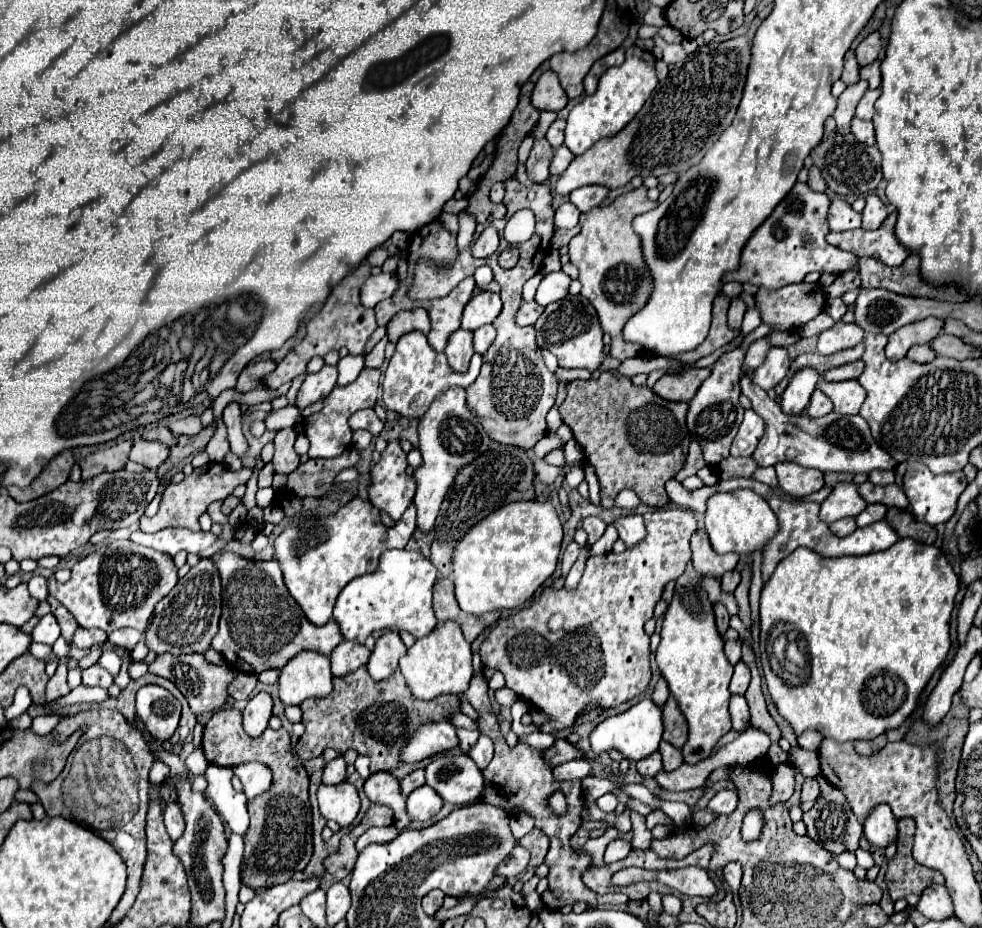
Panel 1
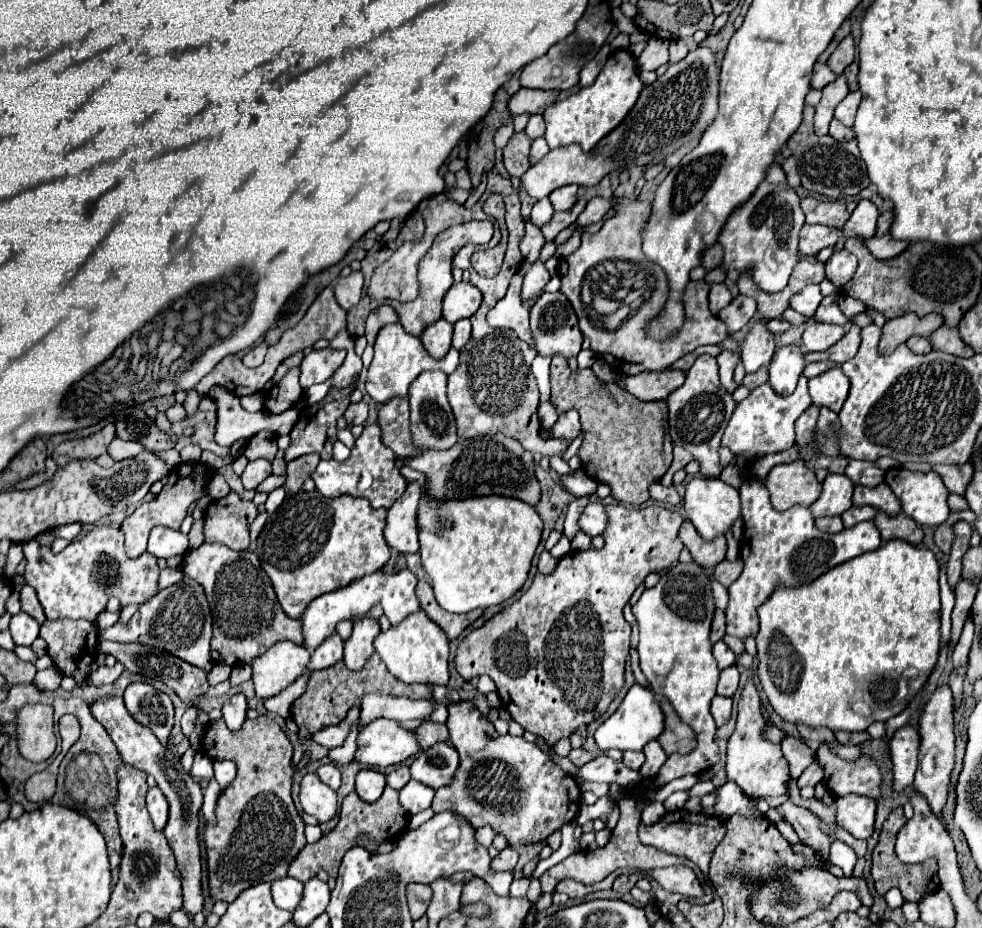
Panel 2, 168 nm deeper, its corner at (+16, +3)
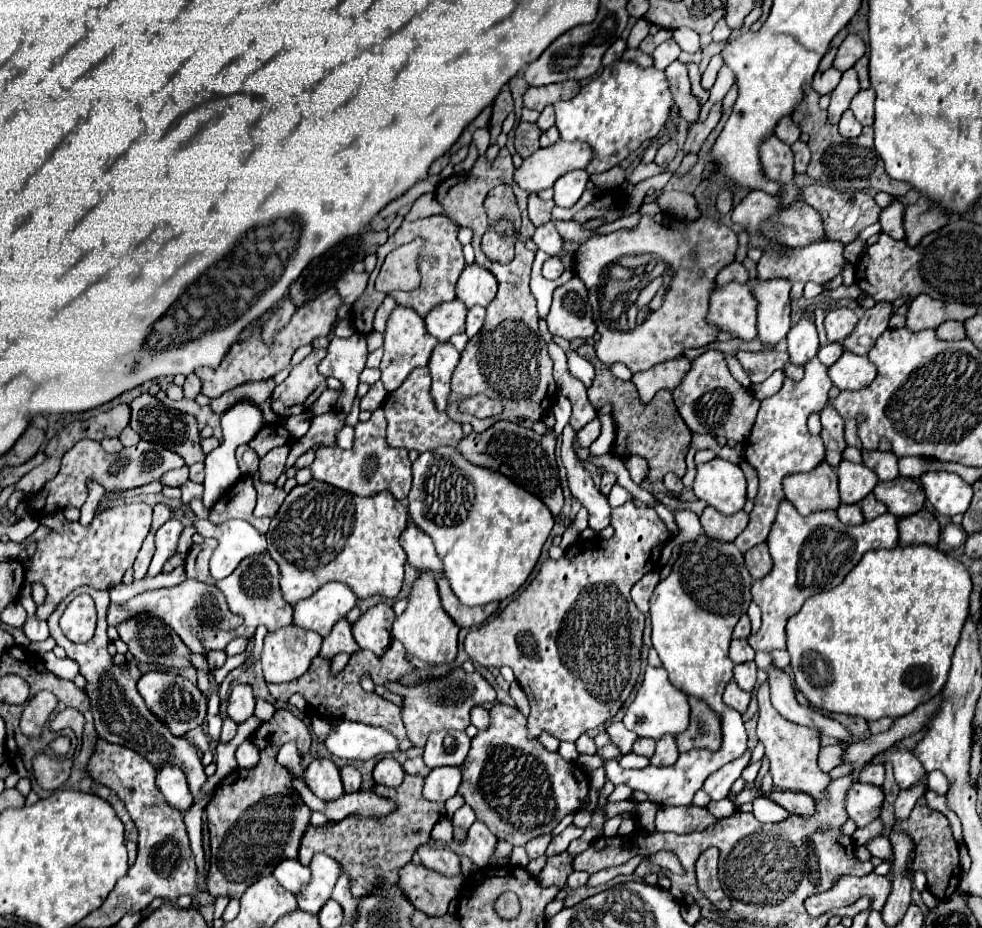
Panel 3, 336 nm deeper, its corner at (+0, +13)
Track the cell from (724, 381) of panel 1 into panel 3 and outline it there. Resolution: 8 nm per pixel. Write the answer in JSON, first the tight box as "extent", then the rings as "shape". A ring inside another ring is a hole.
{"extent":[672,351,760,443],"shape":[[[706,351],[692,361],[692,369],[686,373],[684,381],[672,391],[678,413],[692,433],[708,433],[712,437],[726,437],[744,443],[752,431],[760,401],[744,389],[728,371],[726,359],[720,351]]]}

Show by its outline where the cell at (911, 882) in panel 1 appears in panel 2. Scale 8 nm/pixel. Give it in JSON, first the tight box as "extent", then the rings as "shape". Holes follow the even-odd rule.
{"extent":[872,809,938,901],"shape":[[[894,809],[888,819],[884,821],[884,827],[882,827],[882,833],[880,833],[880,839],[878,839],[878,845],[872,853],[872,879],[876,883],[876,891],[878,895],[884,895],[888,889],[892,887],[898,887],[902,891],[902,897],[904,901],[920,901],[920,897],[924,893],[930,893],[930,891],[936,891],[938,889],[938,875],[936,875],[936,863],[934,861],[928,861],[928,863],[918,863],[918,865],[904,865],[898,861],[896,853],[894,853],[894,839],[896,839],[896,833],[898,829],[906,823],[906,817],[902,813],[902,809]]]}

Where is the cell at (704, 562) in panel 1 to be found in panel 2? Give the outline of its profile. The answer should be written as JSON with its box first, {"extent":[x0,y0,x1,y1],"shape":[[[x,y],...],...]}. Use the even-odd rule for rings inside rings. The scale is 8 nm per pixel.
{"extent":[678,521,726,569],"shape":[[[684,521],[678,533],[680,541],[684,543],[684,547],[690,551],[692,559],[696,563],[700,563],[700,567],[704,569],[714,569],[720,561],[726,559],[726,537],[720,535],[714,541],[706,543],[698,531],[694,529],[694,525],[690,521]]]}

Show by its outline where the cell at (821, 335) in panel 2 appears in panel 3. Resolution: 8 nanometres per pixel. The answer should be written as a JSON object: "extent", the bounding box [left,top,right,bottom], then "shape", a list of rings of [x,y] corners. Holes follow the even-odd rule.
{"extent":[824,307,858,341],"shape":[[[846,307],[830,309],[824,319],[828,341],[844,341],[854,331],[856,323],[858,323],[858,315],[852,309]]]}

